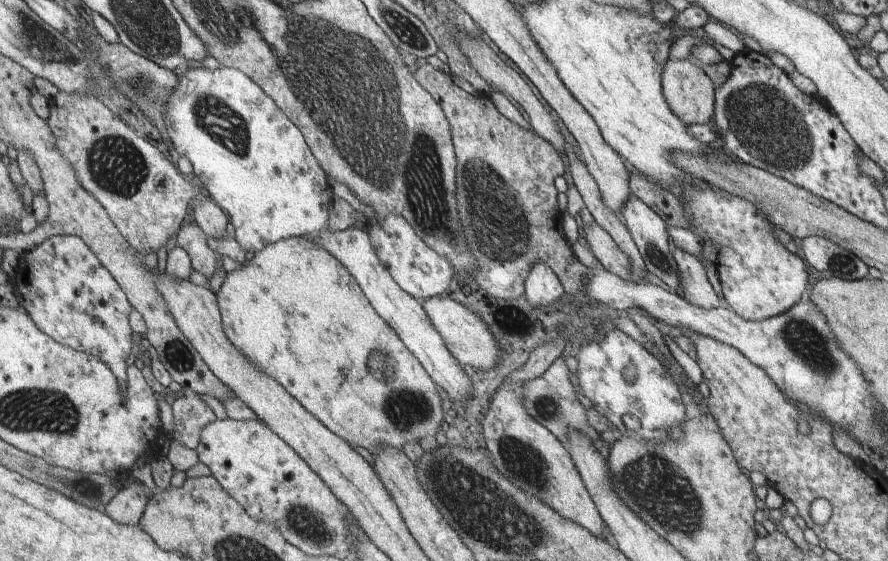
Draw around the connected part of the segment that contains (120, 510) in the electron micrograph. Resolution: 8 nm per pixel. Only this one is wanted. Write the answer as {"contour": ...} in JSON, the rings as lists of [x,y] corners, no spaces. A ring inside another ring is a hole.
{"contour":[[[132,484],[120,492],[119,501],[108,504],[104,512],[119,525],[138,525],[148,502],[148,490]]]}

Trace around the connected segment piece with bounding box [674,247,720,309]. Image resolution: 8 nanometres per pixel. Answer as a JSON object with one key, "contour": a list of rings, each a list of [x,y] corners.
{"contour":[[[674,247],[674,258],[679,274],[679,294],[697,307],[716,308],[720,298],[706,277],[706,269],[700,259]]]}

